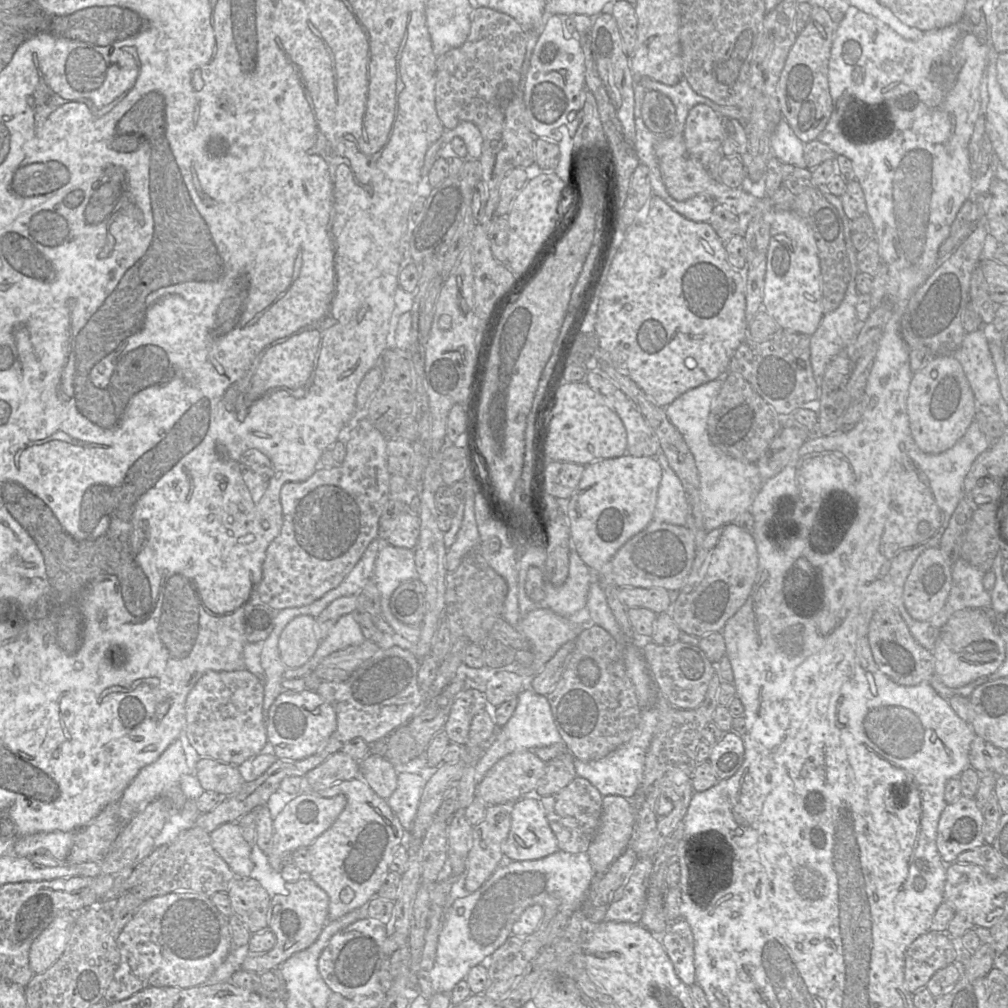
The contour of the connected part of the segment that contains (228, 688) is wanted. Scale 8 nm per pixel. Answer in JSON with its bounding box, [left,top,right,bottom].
[183,669,267,766]

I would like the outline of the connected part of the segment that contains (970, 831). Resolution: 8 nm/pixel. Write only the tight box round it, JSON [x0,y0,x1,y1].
[936,796,984,864]

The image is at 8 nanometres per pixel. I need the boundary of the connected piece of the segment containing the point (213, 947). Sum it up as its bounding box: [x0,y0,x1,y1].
[104,892,234,1003]

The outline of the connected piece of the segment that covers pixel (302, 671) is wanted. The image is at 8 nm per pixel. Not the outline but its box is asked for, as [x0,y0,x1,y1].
[283,612,365,679]

